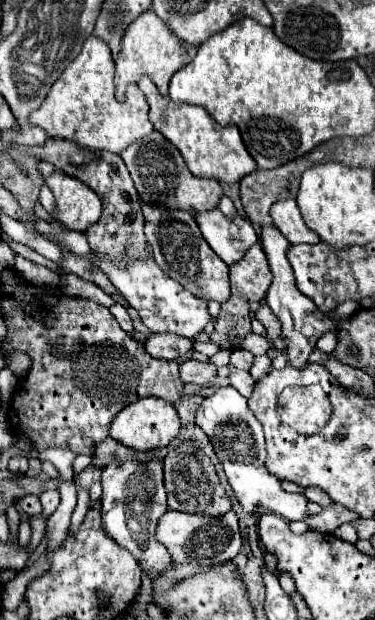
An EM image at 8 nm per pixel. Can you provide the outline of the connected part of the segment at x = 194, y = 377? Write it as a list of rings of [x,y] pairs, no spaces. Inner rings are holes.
[[[185,359],[179,363],[179,373],[183,383],[207,385],[217,377],[217,367],[213,363],[199,363],[195,359]]]

